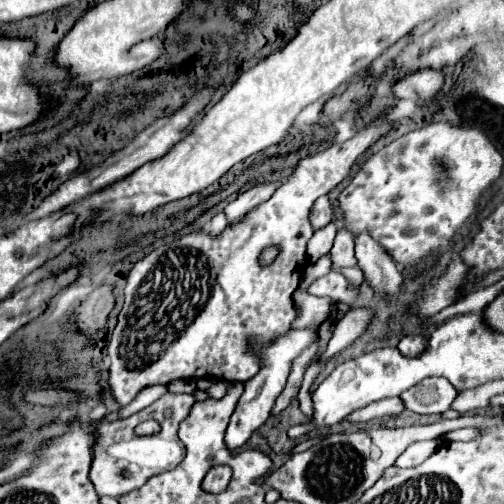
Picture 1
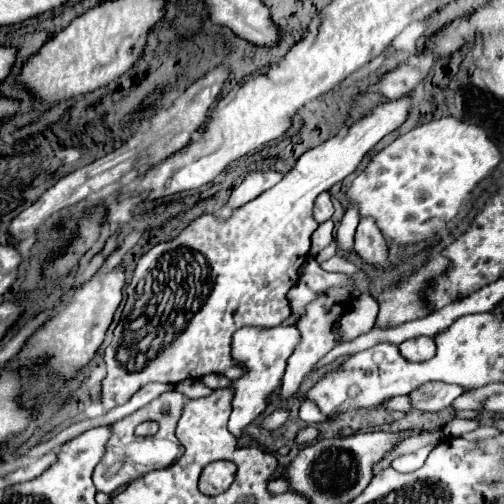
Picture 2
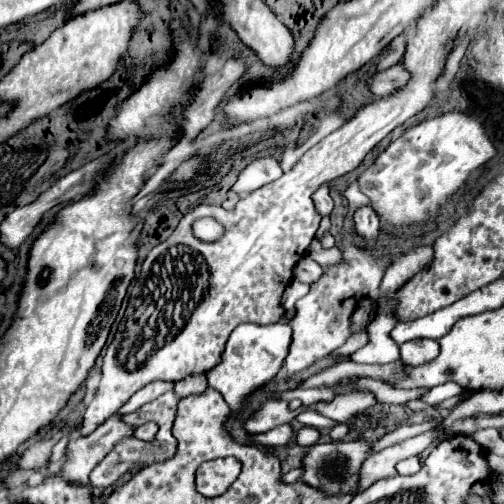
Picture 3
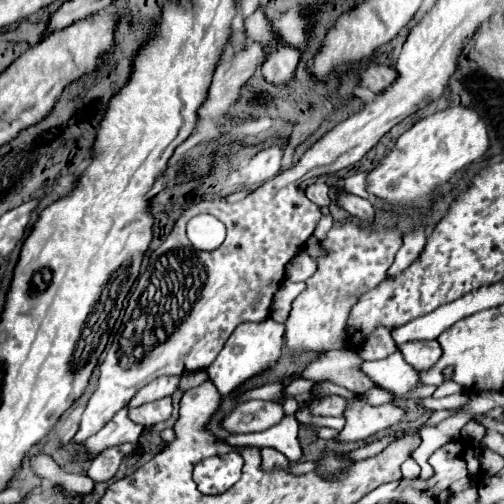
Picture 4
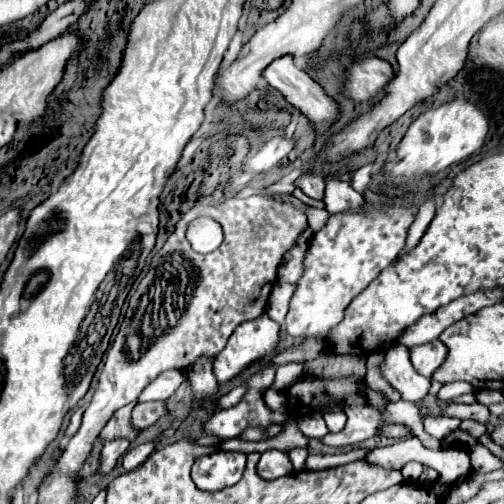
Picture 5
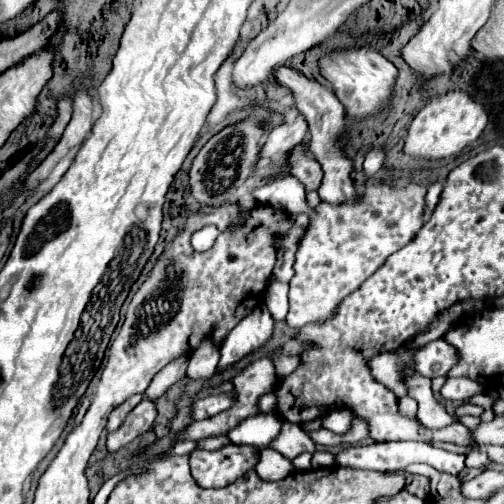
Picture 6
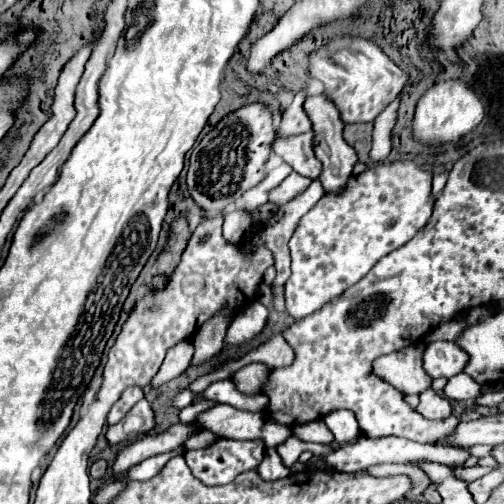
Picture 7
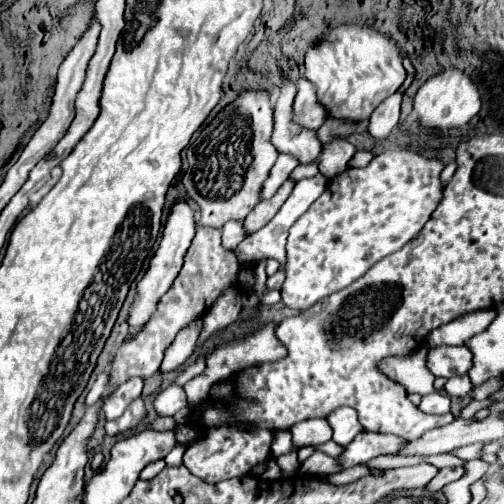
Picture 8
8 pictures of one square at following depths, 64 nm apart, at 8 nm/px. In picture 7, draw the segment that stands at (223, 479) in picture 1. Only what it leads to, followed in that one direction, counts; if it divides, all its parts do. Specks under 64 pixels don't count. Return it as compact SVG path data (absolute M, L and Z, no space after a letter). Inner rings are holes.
M218 438L212 446L200 448L200 450L188 450L184 454L184 460L192 474L204 482L206 486L218 486L232 482L238 474L256 470L264 458L264 442L262 440L232 440L232 438Z

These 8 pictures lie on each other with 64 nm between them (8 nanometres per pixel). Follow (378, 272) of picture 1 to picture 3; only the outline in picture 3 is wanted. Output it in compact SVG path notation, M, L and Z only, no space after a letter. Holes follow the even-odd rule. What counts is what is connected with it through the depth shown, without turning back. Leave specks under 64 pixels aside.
M360 206L354 212L354 224L356 224L356 232L364 238L364 242L372 244L380 232L380 220L378 214L374 212L374 208L370 206Z

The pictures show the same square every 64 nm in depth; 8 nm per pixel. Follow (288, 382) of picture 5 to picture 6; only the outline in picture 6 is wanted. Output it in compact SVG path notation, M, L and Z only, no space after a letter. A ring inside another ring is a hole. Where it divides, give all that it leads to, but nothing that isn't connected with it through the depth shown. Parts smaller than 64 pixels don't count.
M282 350L272 352L272 354L270 354L270 358L274 360L274 366L276 366L278 376L286 376L286 374L294 372L294 370L296 370L296 366L298 366L298 362L300 362L300 358L298 358L298 356L288 356L288 354L284 354Z

